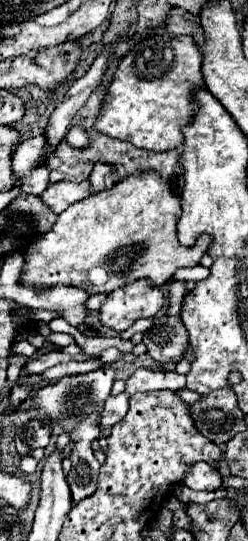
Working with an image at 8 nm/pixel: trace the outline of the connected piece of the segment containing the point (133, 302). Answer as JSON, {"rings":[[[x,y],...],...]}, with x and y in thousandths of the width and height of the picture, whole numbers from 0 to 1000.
{"rings":[[[569,516],[440,542],[440,553],[399,575],[399,586],[415,601],[488,616],[520,608],[552,590],[625,586],[657,571],[657,560],[665,545],[649,530]]]}

